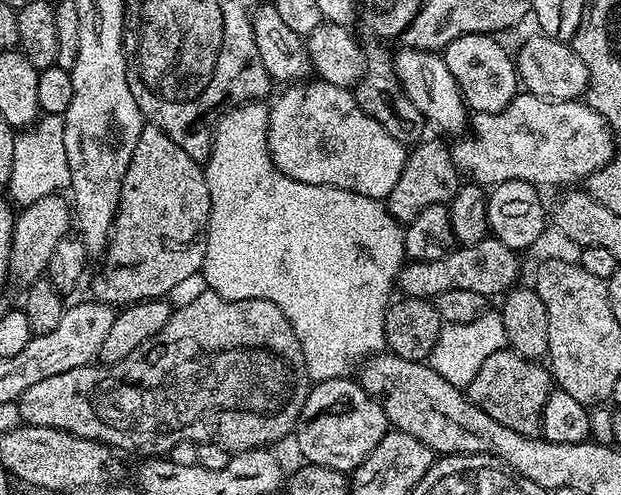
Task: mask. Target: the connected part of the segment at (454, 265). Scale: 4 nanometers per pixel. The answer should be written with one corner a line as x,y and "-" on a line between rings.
487,238
478,244
454,247
443,258
409,260
401,265
395,284
402,297
414,300
432,301
434,296
447,290
475,290
475,294
483,294
486,298
500,297
518,283
517,275
521,272
521,264
517,261
517,256
518,253
503,246
503,242

